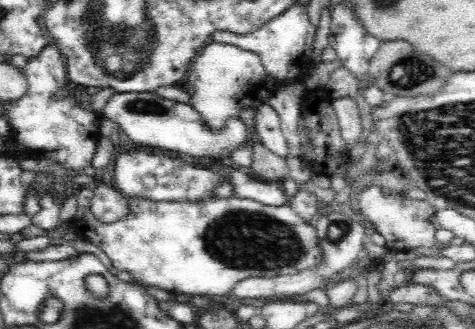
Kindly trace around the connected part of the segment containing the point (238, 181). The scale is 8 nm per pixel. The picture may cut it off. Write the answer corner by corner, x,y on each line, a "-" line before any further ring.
220,171
234,187
238,198
253,199
266,206
281,207
289,202
281,183
255,180
248,171

